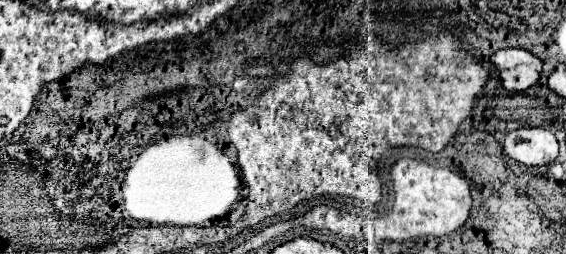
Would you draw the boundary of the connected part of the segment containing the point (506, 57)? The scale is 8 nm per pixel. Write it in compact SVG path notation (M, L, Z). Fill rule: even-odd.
M516 48L500 50L498 54L494 54L492 64L500 70L502 86L510 92L524 92L534 86L540 80L544 66L538 56Z

